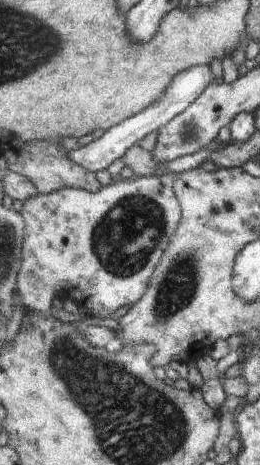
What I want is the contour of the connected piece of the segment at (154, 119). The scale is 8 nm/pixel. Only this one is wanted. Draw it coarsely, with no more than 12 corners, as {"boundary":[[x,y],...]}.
{"boundary":[[209,65],[176,73],[143,111],[67,157],[106,170],[184,111],[213,81]]}

